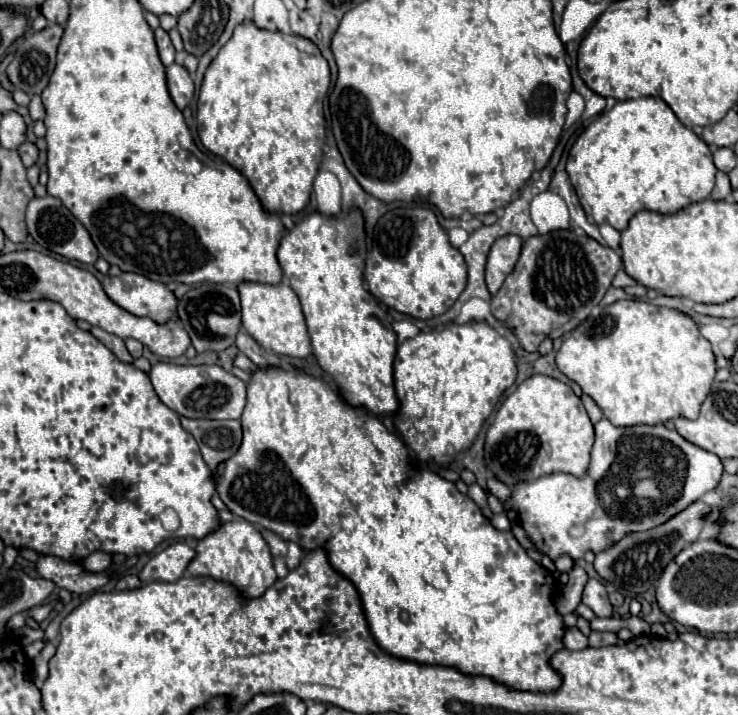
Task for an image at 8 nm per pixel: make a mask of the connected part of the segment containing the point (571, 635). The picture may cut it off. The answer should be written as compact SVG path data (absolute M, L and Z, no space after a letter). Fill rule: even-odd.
M576 627L564 633L564 647L566 649L584 649L588 647L588 637L584 637Z

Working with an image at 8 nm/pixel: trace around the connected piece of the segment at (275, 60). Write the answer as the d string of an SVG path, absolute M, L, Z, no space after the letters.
M252 21L236 27L232 39L206 69L198 97L198 137L202 145L238 169L258 195L264 211L278 215L300 213L312 193L312 181L322 161L324 117L322 101L330 87L330 69L316 45L298 35L258 29Z

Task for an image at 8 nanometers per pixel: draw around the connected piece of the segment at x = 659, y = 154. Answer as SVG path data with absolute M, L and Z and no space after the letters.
M638 97L618 101L610 111L604 111L586 127L570 149L566 171L586 215L590 215L598 225L606 221L614 229L624 231L628 221L642 209L666 215L706 199L712 193L718 169L712 163L708 145L692 129L678 121L674 111L662 99Z

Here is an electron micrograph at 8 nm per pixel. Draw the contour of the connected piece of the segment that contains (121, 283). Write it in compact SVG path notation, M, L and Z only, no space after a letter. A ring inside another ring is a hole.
M120 273L118 277L106 275L102 287L116 305L132 315L150 317L156 323L166 323L174 317L178 301L164 283L136 273Z

